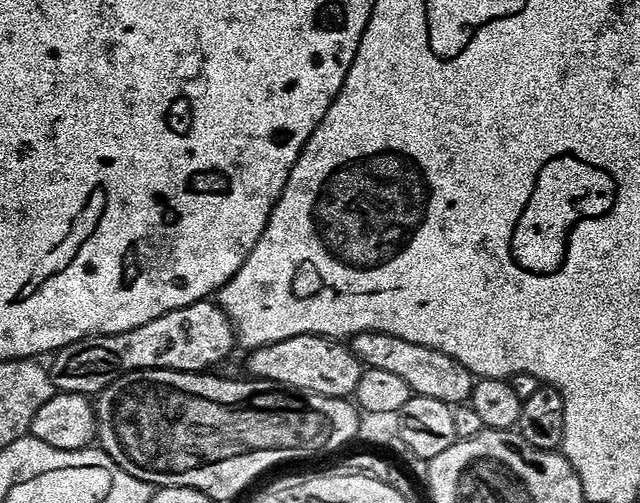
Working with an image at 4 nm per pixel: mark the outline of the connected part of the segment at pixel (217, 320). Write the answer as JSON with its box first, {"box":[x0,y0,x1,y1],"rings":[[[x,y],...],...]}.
{"box":[50,299,238,398],"rings":[[[211,299],[200,300],[197,304],[186,306],[182,310],[174,310],[170,314],[166,314],[162,318],[158,318],[154,322],[146,322],[146,326],[138,326],[138,330],[130,330],[126,334],[114,334],[113,336],[91,336],[89,340],[79,340],[77,344],[72,344],[68,348],[64,348],[55,353],[53,364],[50,364],[52,374],[52,382],[56,385],[61,393],[70,395],[82,395],[89,398],[99,397],[100,393],[107,392],[113,386],[119,385],[125,378],[131,377],[133,372],[149,372],[150,370],[174,370],[175,372],[198,372],[201,374],[211,373],[219,364],[224,364],[232,356],[232,351],[237,351],[238,337],[236,334],[236,326],[233,324],[231,317],[224,312],[219,303],[213,302]]]}

